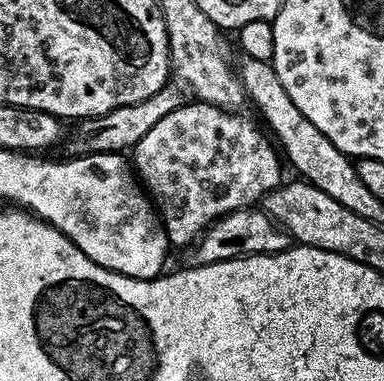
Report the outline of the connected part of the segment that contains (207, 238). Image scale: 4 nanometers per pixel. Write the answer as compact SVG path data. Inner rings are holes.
M251 206L229 212L210 223L206 231L183 251L186 253L183 254L181 263L188 268L199 268L221 260L235 260L241 256L280 254L285 248L291 247L291 244L290 235L283 228L279 228L261 207Z

